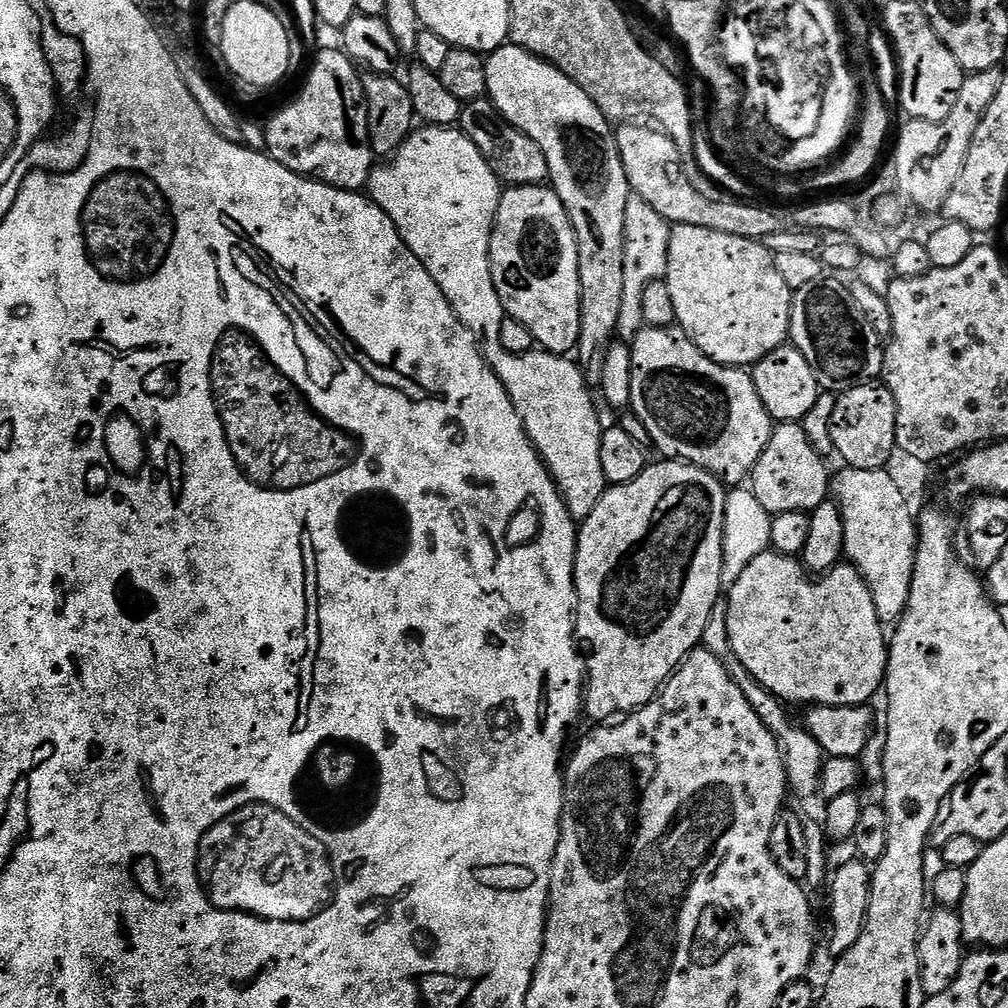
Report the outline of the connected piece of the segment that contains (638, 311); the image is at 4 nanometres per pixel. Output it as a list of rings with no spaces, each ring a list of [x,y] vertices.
[[[629,195],[626,202],[626,226],[624,227],[624,273],[622,274],[622,310],[618,313],[617,333],[625,341],[632,341],[637,332],[645,327],[642,318],[642,293],[655,280],[663,280],[668,275],[668,251],[672,228],[668,221],[658,214],[642,198]]]

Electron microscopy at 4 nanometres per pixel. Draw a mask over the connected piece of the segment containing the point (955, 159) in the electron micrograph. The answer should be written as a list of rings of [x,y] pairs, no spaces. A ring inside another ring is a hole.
[[[1000,68],[965,75],[958,98],[942,122],[907,121],[908,125],[896,140],[895,191],[905,201],[912,200],[913,206],[924,212],[939,213],[943,209],[950,190],[954,190],[954,182],[958,182],[958,174],[962,174],[974,130],[978,130],[978,122],[982,122],[986,110],[990,110],[990,102],[994,102],[1004,75]]]

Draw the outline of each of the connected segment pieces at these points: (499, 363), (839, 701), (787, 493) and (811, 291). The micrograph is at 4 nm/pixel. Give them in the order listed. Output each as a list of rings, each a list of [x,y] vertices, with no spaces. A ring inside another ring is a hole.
[[[456,126],[417,127],[391,159],[381,164],[384,165],[381,168],[380,165],[373,167],[368,175],[367,195],[387,214],[390,222],[394,222],[406,246],[410,246],[418,262],[426,266],[430,278],[438,282],[438,290],[446,294],[446,302],[450,302],[454,314],[476,335],[485,362],[502,382],[506,394],[510,394],[510,402],[514,402],[514,410],[518,410],[518,418],[522,418],[522,426],[530,442],[556,481],[568,512],[573,520],[584,521],[590,510],[598,506],[606,491],[606,481],[602,474],[602,423],[596,413],[596,404],[592,401],[593,389],[584,379],[584,369],[575,359],[543,350],[533,350],[519,356],[510,354],[510,350],[502,346],[500,331],[506,313],[498,298],[490,266],[490,238],[492,227],[496,224],[496,211],[502,191],[495,170],[486,162],[478,146],[474,146],[470,137]]]
[[[769,550],[758,554],[758,558],[754,558],[754,562],[750,562],[750,566],[746,566],[746,570],[742,570],[742,578],[738,578],[738,582],[734,582],[734,586],[727,589],[726,595],[728,597],[730,646],[734,650],[738,662],[742,662],[742,666],[746,666],[748,673],[767,692],[771,692],[773,696],[777,696],[780,701],[787,702],[789,705],[792,703],[804,704],[803,706],[834,706],[835,708],[854,706],[855,704],[864,706],[869,703],[868,699],[879,688],[881,691],[888,674],[889,641],[886,639],[886,628],[878,618],[878,610],[874,606],[874,598],[870,594],[870,586],[862,578],[860,571],[852,567],[851,564],[841,562],[836,567],[831,568],[829,572],[823,573],[819,578],[813,578],[808,569],[804,567],[803,563],[797,557],[784,556],[781,552]]]
[[[780,422],[772,429],[772,437],[758,458],[756,469],[750,477],[752,493],[766,506],[773,516],[791,512],[811,514],[819,504],[830,496],[830,472],[825,457],[816,453],[806,438],[806,430],[800,422]]]
[[[821,278],[792,293],[790,344],[810,362],[816,380],[825,392],[837,394],[881,379],[885,345],[851,297],[851,287]]]

